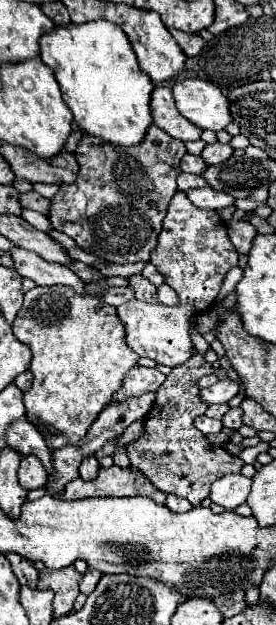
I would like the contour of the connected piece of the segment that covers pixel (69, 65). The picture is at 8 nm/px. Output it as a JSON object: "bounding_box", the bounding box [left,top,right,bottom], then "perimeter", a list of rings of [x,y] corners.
{"bounding_box":[39,20,153,146],"perimeter":[[[95,20],[95,22],[85,22],[85,24],[73,24],[69,22],[67,26],[57,26],[51,32],[43,34],[39,40],[41,48],[41,60],[55,72],[55,78],[61,86],[63,100],[71,108],[75,122],[79,128],[87,134],[99,136],[109,144],[117,146],[133,146],[139,144],[151,126],[151,92],[153,92],[153,82],[151,78],[139,68],[137,56],[129,44],[129,38],[121,30],[121,26],[109,22],[109,20]]]}

